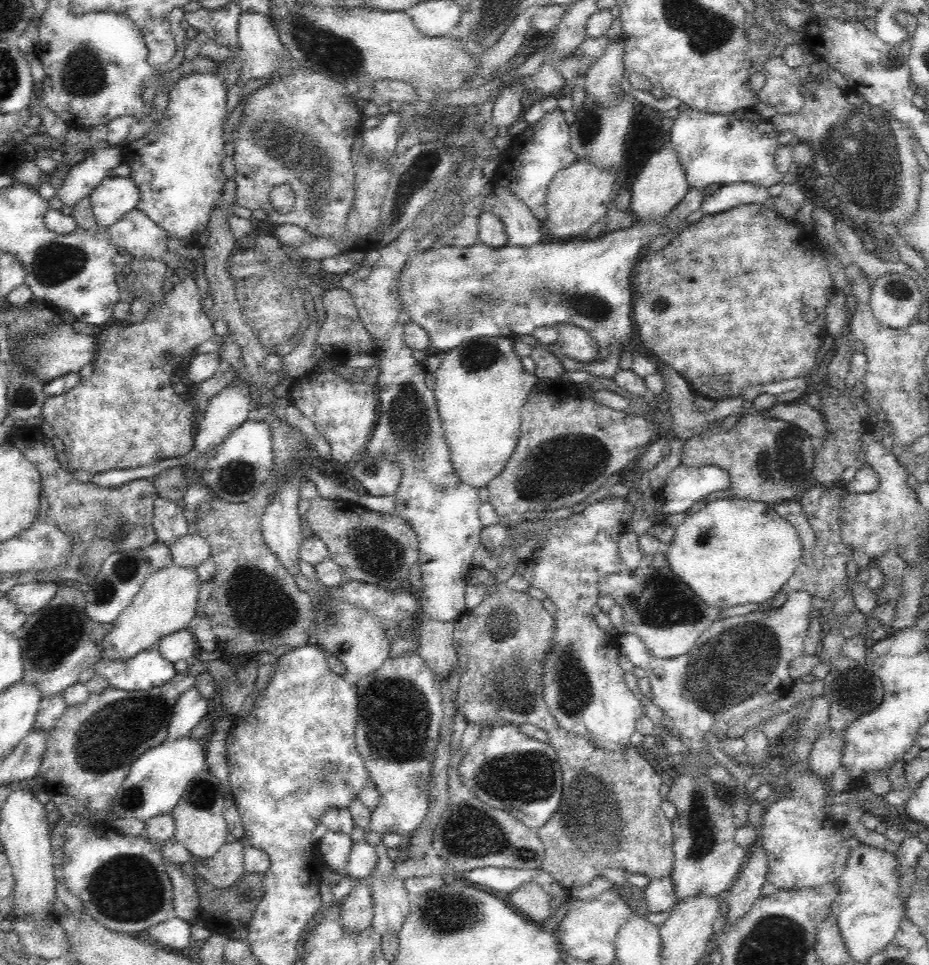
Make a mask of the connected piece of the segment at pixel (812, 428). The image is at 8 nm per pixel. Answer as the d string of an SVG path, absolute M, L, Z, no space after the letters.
M796 400L785 403L777 402L772 408L762 411L762 413L797 424L804 432L807 432L815 449L822 444L823 436L827 435L824 415L818 408L816 409L806 402Z

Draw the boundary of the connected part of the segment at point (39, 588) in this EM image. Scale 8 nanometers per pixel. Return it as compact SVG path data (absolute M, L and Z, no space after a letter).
M32 582L32 584L16 584L4 596L15 604L22 614L36 614L54 599L60 586L54 582Z

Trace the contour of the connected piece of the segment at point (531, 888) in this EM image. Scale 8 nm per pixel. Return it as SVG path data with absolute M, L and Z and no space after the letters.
M526 882L522 886L514 889L510 894L510 902L516 912L522 916L528 916L528 920L534 922L544 922L552 920L552 902L553 896L550 896L538 883Z

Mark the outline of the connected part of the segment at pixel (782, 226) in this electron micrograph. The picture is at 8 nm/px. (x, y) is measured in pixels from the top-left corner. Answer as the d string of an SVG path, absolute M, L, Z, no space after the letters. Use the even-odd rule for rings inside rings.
M764 203L743 204L724 212L718 212L718 214L704 215L698 223L684 228L672 242L668 240L668 246L664 250L644 256L635 265L631 276L632 314L634 315L633 322L638 325L638 334L644 346L650 348L664 364L681 374L696 395L704 395L715 402L719 398L741 396L743 391L751 385L764 385L796 377L808 378L808 374L815 371L816 353L828 335L824 326L825 308L828 299L837 290L823 248L818 242L816 234L802 230L795 218L784 218L776 209ZM802 306L812 306L816 310L817 317L813 322L804 322Z

